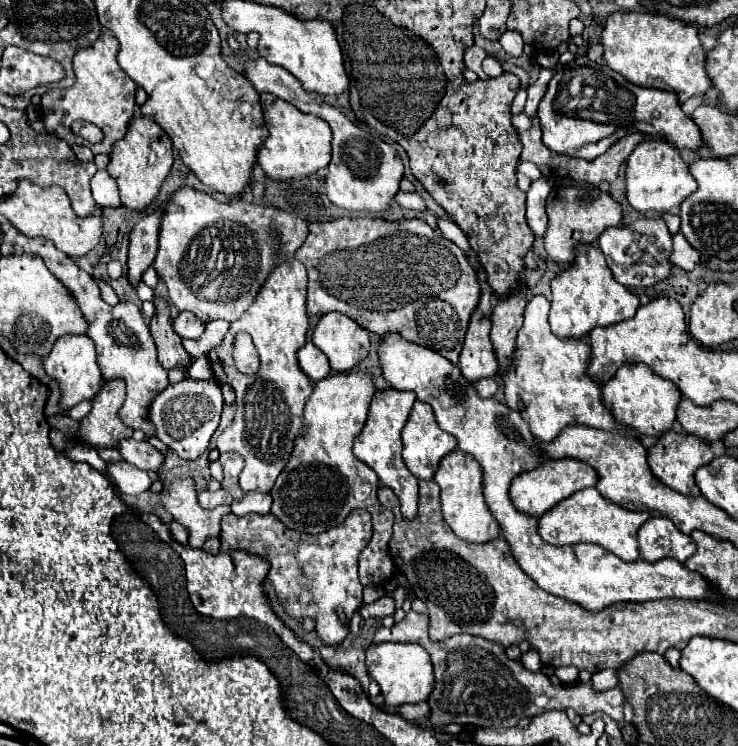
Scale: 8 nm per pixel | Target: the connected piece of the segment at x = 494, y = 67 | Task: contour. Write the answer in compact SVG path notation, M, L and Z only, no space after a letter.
M487 56L482 62L483 71L491 78L503 74L501 64L492 56Z

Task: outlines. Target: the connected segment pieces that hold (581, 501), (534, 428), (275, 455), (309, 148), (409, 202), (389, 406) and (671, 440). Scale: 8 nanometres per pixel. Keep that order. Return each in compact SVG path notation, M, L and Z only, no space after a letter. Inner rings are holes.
M584 488L568 496L566 500L558 502L552 510L548 510L540 522L538 522L538 534L544 542L552 546L576 546L576 544L598 544L606 548L608 552L616 554L624 562L634 562L640 558L638 552L638 540L636 532L638 528L650 518L650 514L644 512L630 512L626 508L620 508L608 500L604 500L596 488Z
M532 296L526 306L524 324L516 338L512 368L502 376L506 404L522 414L530 426L530 432L540 442L554 440L560 430L570 424L628 432L628 428L614 422L612 414L602 406L600 386L596 386L584 374L590 360L590 344L586 340L558 338L552 334L548 324L548 310L550 302L544 296Z
M296 258L280 260L268 274L262 290L258 290L252 306L230 324L224 342L220 342L208 356L214 378L238 388L244 398L236 398L236 418L218 436L218 450L238 452L246 466L240 474L240 488L244 492L270 492L278 474L286 466L294 438L302 428L302 410L312 394L310 378L300 370L296 352L306 344L308 314L306 314L306 268ZM236 332L248 332L256 340L260 354L260 370L252 376L236 370L230 360L230 346ZM260 378L262 382L254 382Z
M268 92L260 94L260 104L262 104L266 128L270 134L258 148L256 162L266 172L266 176L270 176L272 180L284 180L284 178L306 176L306 174L324 170L328 166L332 132L326 120L312 114L304 114L296 110L292 104Z
M398 192L396 196L394 196L394 202L396 204L400 204L400 206L404 206L404 208L412 208L412 210L426 210L426 206L424 206L424 202L422 202L422 198L414 192L414 194L410 194L410 192Z
M396 388L376 390L374 398L370 402L368 420L366 420L362 432L354 440L354 454L358 456L358 460L368 464L378 474L378 478L384 486L394 490L394 494L400 500L402 514L406 518L414 518L416 510L418 510L418 478L406 468L406 464L402 460L400 430L406 424L414 402L416 402L416 394L410 390L404 390L404 392L396 390Z
M666 430L664 434L660 434L656 444L648 450L648 466L650 466L652 474L668 488L672 488L680 494L686 494L686 496L700 494L700 490L694 482L694 470L708 464L712 458L714 458L714 452L706 440L690 436L686 432L674 432L674 430Z

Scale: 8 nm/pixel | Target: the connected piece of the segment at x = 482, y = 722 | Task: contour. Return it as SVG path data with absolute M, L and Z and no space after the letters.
M410 610L402 622L396 622L392 628L380 628L374 636L374 642L414 642L426 648L434 664L434 690L428 698L430 704L430 728L440 730L446 724L462 726L496 726L510 728L518 724L520 718L532 718L546 710L566 710L572 708L576 714L586 716L594 712L604 712L610 718L624 718L624 694L616 686L602 694L596 694L590 684L572 684L572 686L554 686L546 674L530 672L520 662L508 660L502 646L488 642L480 636L458 634L444 642L432 642L428 638L428 616L416 614Z

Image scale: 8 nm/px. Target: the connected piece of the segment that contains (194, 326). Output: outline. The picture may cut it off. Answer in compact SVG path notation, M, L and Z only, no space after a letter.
M180 312L176 318L172 318L172 326L180 338L198 338L204 332L204 324L190 312Z

